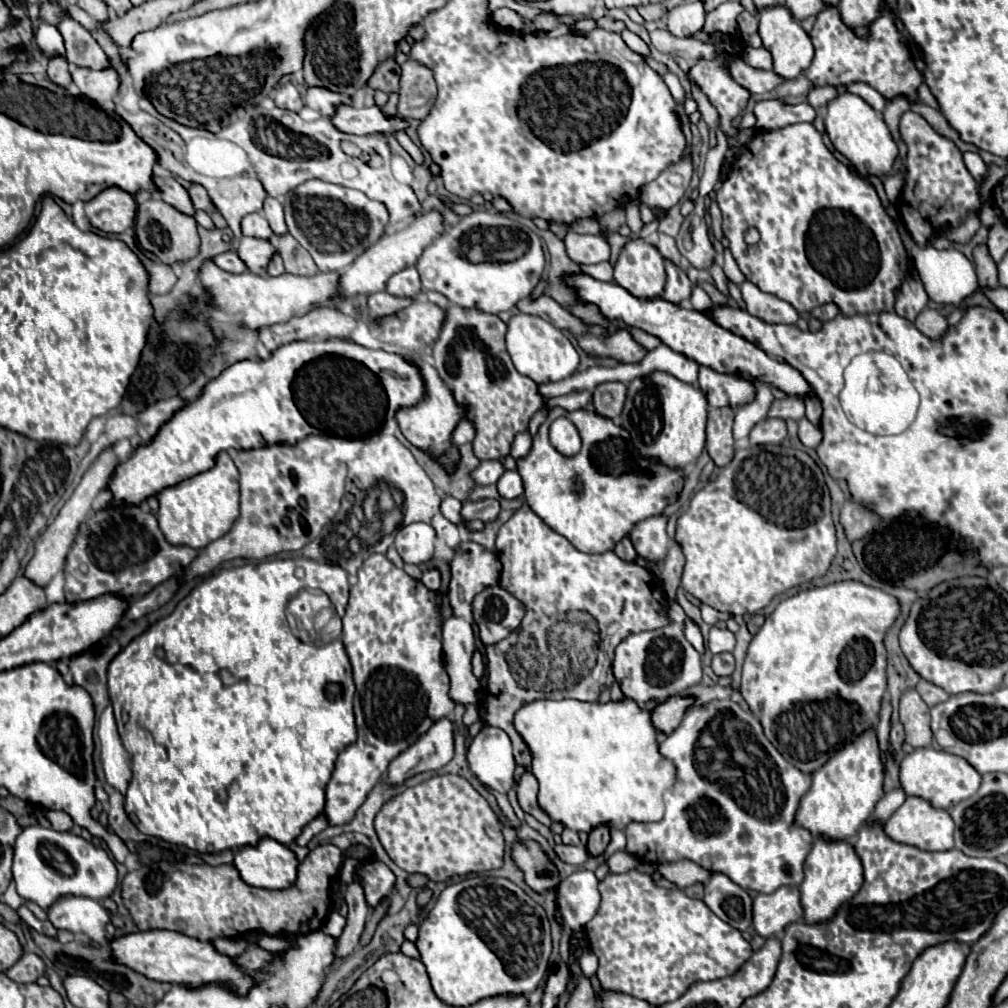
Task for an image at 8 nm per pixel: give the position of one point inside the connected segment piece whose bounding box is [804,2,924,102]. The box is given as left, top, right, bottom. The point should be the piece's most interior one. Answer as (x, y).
(882, 59)

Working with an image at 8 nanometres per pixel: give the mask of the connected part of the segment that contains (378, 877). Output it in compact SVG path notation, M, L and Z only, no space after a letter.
M370 860L370 862L362 864L358 876L360 876L364 892L366 892L366 902L370 906L376 906L384 896L388 896L396 882L392 870L380 860Z

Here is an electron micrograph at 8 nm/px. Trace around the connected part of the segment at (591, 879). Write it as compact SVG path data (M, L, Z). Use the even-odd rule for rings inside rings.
M578 870L562 880L556 894L560 894L560 914L564 924L574 932L582 930L590 922L600 904L598 878L590 870Z

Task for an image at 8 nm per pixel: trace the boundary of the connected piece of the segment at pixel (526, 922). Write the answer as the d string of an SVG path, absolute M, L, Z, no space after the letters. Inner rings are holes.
M470 876L442 890L416 940L440 1000L470 1006L498 994L530 994L542 980L550 954L550 920L544 908L506 878Z

